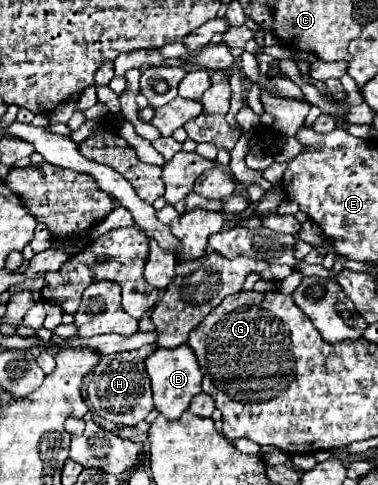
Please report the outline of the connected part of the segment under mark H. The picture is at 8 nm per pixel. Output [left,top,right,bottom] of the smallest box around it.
[87,344,153,426]

